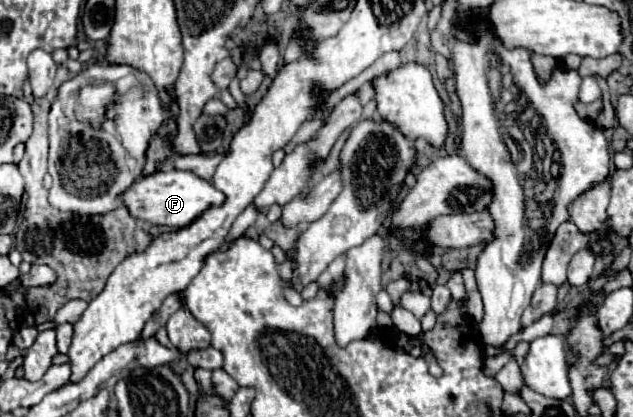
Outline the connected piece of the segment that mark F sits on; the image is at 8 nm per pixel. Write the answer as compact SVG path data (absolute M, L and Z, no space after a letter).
M168 170L168 172L154 172L148 176L138 178L126 194L122 194L124 206L130 210L132 218L144 220L148 224L162 224L170 228L182 228L190 224L194 218L198 218L204 210L210 206L218 206L224 202L224 194L212 186L212 182L206 182L192 172L182 170Z

